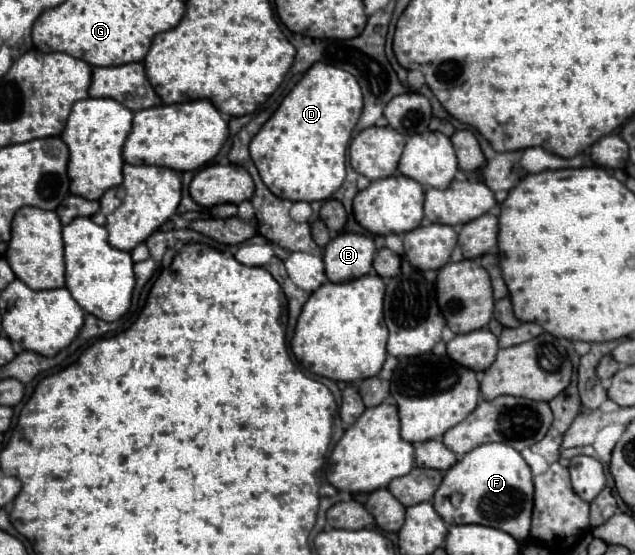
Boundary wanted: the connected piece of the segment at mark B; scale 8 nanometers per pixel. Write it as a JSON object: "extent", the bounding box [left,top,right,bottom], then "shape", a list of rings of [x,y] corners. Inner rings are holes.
{"extent":[323,233,375,283],"shape":[[[341,233],[329,241],[323,253],[327,279],[333,283],[351,281],[371,271],[375,243],[367,235]]]}

